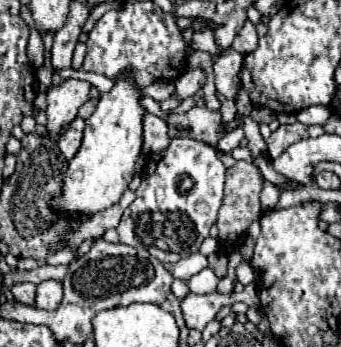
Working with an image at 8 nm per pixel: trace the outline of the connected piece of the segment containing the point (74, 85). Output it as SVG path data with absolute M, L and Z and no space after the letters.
M69 78L47 92L47 136L57 138L77 116L77 110L89 100L91 84Z

